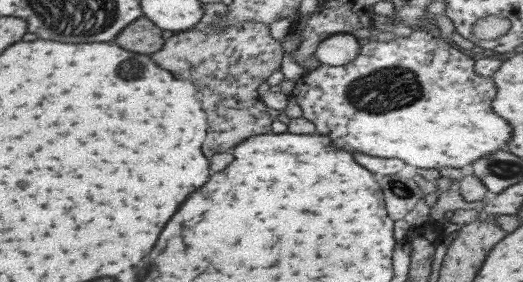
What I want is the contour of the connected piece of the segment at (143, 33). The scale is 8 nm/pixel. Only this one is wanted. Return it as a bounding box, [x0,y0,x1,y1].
[114,16,162,53]

